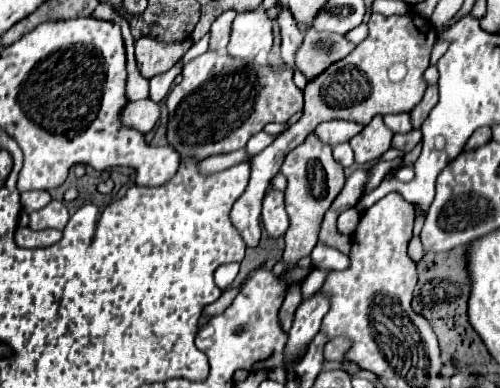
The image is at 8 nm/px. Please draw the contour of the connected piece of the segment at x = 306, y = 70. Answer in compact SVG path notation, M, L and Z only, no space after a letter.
M309 29L305 33L301 49L297 51L297 69L307 77L307 81L313 81L329 65L347 57L353 49L355 43L351 43L343 35Z

